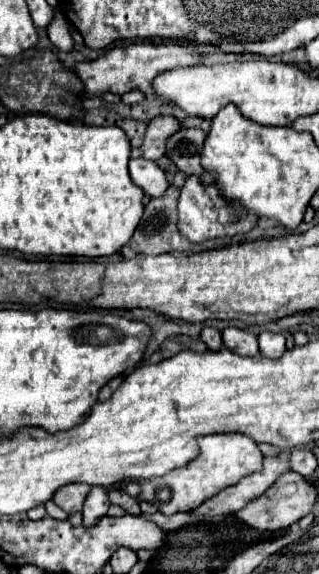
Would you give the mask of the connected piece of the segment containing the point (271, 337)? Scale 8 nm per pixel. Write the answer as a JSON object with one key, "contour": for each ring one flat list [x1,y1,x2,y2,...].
{"contour":[[263,331,259,335,259,351,269,359,279,359,285,353,285,335]]}

